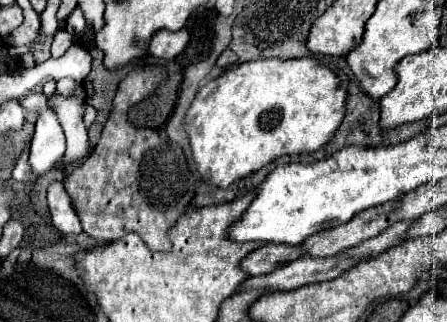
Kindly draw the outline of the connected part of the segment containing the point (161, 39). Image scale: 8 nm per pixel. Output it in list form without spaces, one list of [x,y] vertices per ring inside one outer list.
[[[186,29],[158,31],[150,41],[150,55],[162,59],[174,59],[184,51],[188,41],[190,41],[190,33]]]

